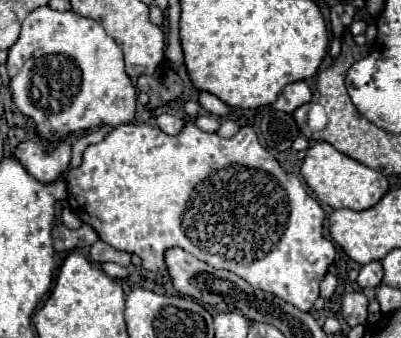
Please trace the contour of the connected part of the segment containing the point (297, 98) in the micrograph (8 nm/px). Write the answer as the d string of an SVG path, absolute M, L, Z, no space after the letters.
M296 81L296 83L290 83L290 85L284 87L284 91L278 95L278 99L274 101L272 107L284 113L292 113L300 105L310 103L310 97L312 97L312 91L310 91L308 83Z

